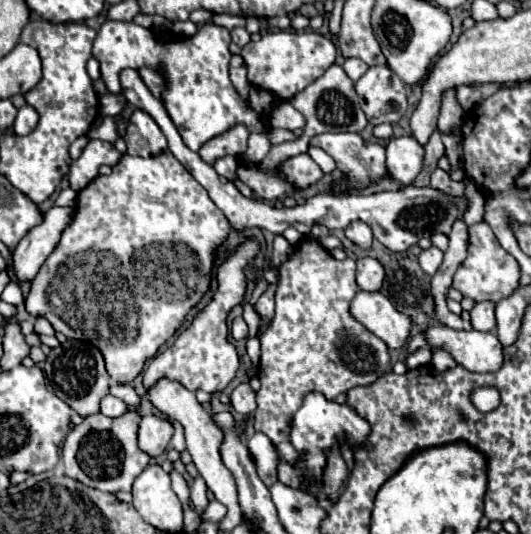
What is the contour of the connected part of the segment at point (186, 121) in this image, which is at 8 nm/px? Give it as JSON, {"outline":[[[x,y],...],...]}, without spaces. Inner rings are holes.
{"outline":[[[106,20],[104,26],[98,30],[98,36],[94,40],[92,54],[100,62],[102,80],[106,84],[108,94],[100,96],[100,112],[103,116],[116,116],[118,136],[124,136],[124,120],[122,120],[122,108],[124,98],[112,96],[120,94],[120,70],[126,68],[126,62],[144,62],[146,66],[162,68],[168,78],[168,88],[162,94],[164,106],[176,124],[184,144],[198,152],[208,140],[214,136],[224,134],[226,130],[244,124],[250,132],[266,134],[270,130],[270,122],[266,116],[252,110],[248,100],[244,100],[228,76],[228,64],[230,64],[230,32],[216,24],[200,24],[196,36],[192,38],[168,38],[168,44],[160,42],[160,38],[154,38],[156,34],[148,28],[142,28],[134,22],[114,22]]]}

